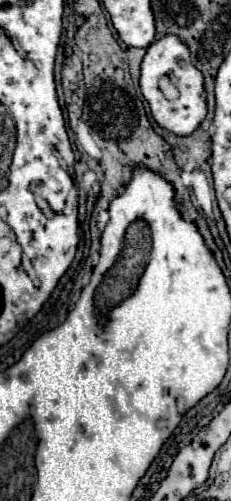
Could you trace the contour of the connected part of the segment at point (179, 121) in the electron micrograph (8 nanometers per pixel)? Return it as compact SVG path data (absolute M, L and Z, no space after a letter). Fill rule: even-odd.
M166 35L148 47L142 61L140 89L150 103L150 111L156 123L176 135L188 135L188 131L194 131L206 117L204 77L190 63L186 43L180 37Z

